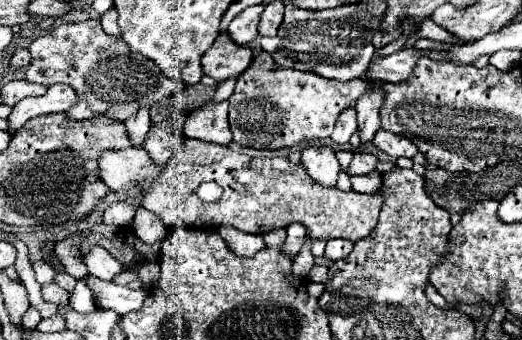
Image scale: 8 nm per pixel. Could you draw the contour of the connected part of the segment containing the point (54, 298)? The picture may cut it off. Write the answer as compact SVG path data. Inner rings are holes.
M47 283L47 285L43 285L43 287L41 287L41 293L43 293L43 299L45 299L47 303L63 305L63 303L69 301L67 291L63 291L63 289L61 289L59 285L55 285L55 283Z

